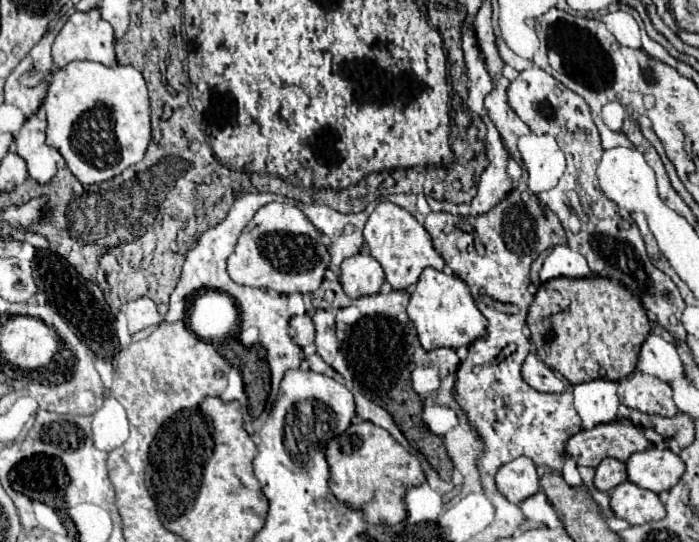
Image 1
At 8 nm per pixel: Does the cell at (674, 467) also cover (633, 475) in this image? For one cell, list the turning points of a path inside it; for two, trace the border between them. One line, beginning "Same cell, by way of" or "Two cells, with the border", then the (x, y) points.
Same cell, by way of (663, 468), (651, 460)

